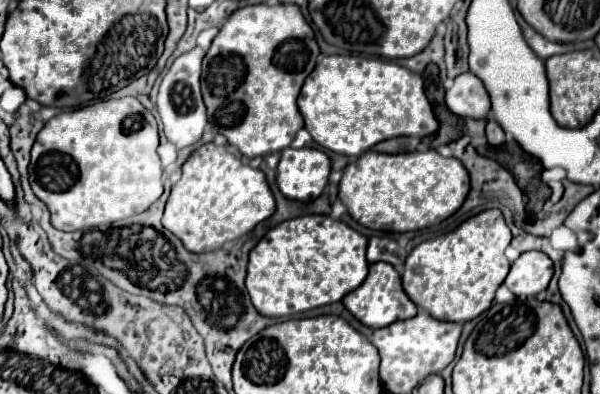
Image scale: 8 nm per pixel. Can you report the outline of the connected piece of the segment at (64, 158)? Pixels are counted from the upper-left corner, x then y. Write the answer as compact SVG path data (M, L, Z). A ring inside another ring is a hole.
M119 98L119 100L105 100L105 102L97 102L79 110L71 110L71 112L61 112L57 116L53 116L53 120L49 120L45 124L45 128L37 134L37 140L31 148L31 164L29 164L29 182L31 188L35 192L35 196L47 204L49 212L51 212L51 224L57 230L65 230L65 232L75 232L75 230L83 230L83 228L97 228L101 226L101 232L105 232L105 228L115 226L115 228L123 228L129 226L129 218L135 214L145 212L161 194L163 194L163 170L161 170L161 160L157 156L157 146L159 146L159 134L157 134L157 122L153 118L153 114L137 100L137 98Z

